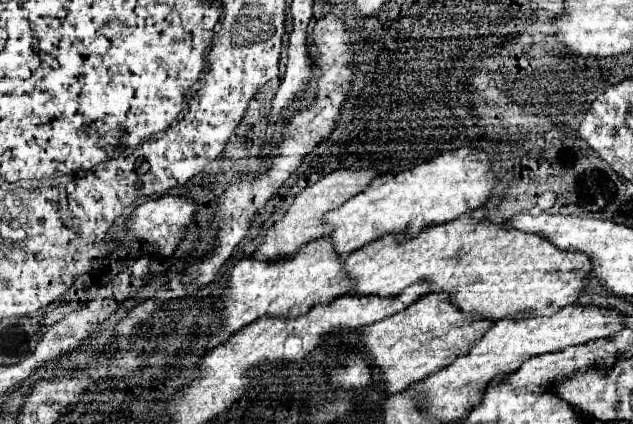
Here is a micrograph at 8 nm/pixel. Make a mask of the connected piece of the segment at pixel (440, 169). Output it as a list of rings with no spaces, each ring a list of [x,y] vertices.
[[[463,147],[441,153],[423,165],[369,185],[341,207],[325,213],[323,223],[331,227],[327,237],[331,239],[335,253],[345,257],[379,237],[393,235],[395,241],[405,243],[431,225],[441,225],[471,213],[487,201],[493,187],[495,175],[491,171],[489,157],[483,151]]]

